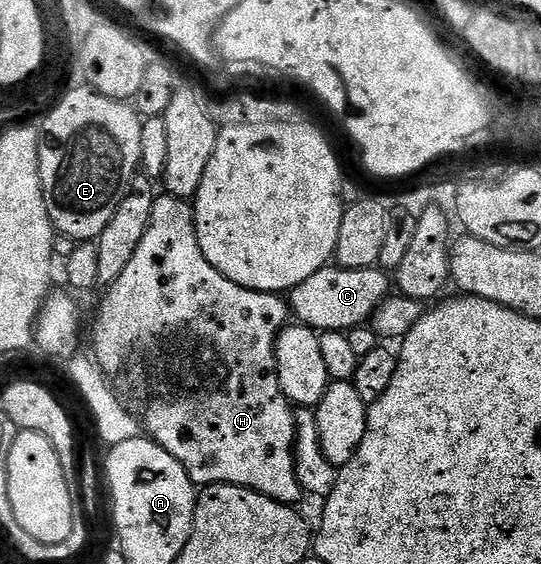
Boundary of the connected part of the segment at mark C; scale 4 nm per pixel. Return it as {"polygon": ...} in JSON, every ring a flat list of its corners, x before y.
{"polygon":[[327,265,312,273,308,281,300,281,300,285,296,285,294,290,289,292,288,306,291,316,303,327,310,327,319,333,347,332,370,321,374,311,386,300,391,291,391,276,377,266,348,269]]}

